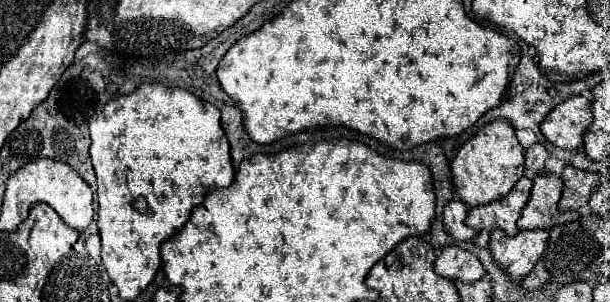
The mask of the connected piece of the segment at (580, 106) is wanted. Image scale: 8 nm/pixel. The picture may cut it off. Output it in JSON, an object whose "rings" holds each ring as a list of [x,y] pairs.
{"rings":[[[576,95],[556,105],[556,109],[552,109],[552,113],[548,113],[548,117],[540,123],[540,131],[556,147],[582,149],[582,135],[590,123],[590,101]]]}

